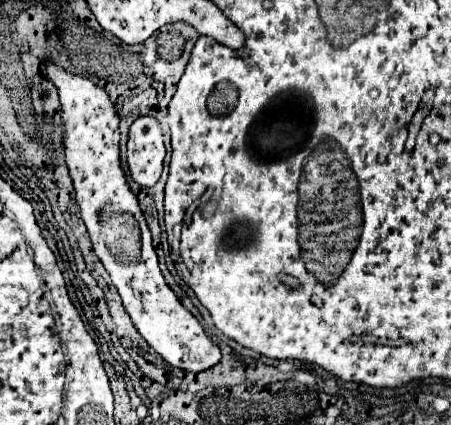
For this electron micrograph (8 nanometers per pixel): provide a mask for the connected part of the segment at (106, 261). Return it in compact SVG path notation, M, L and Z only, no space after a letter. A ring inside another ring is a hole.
M47 65L47 73L57 89L61 89L65 115L65 161L75 185L75 199L81 217L87 225L93 251L111 275L133 327L171 367L191 373L211 369L219 363L221 351L165 283L157 265L149 227L139 209L137 197L125 183L119 163L119 117L109 95L89 79L69 75L55 65Z

